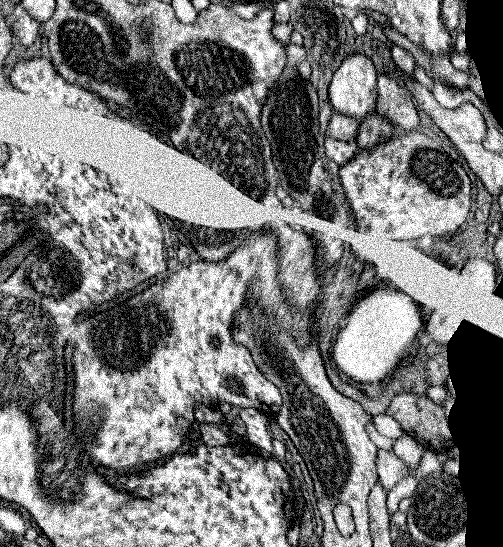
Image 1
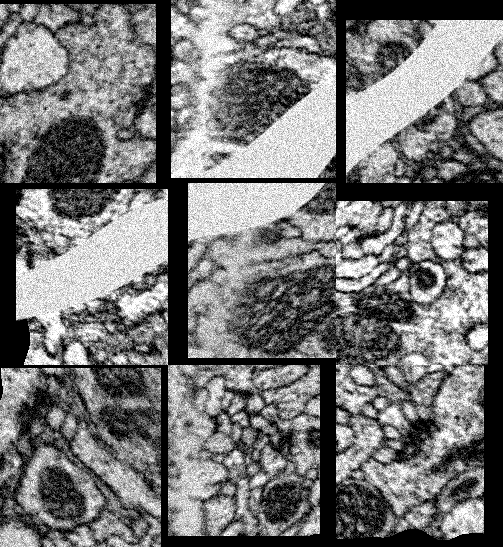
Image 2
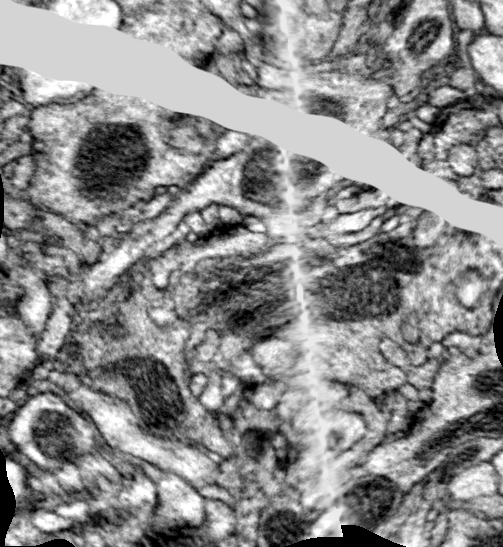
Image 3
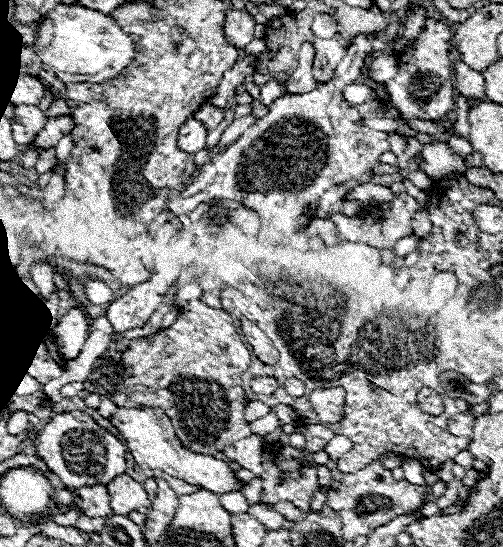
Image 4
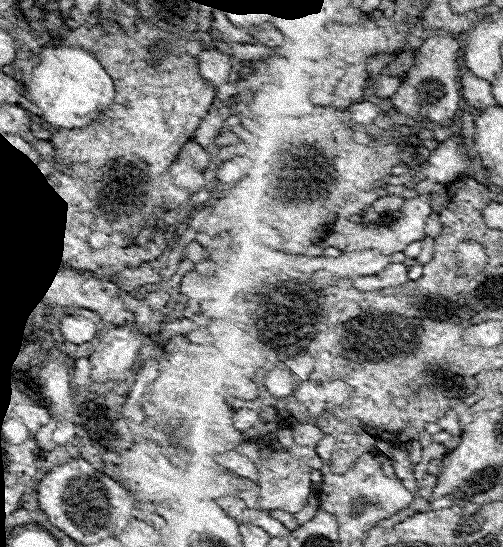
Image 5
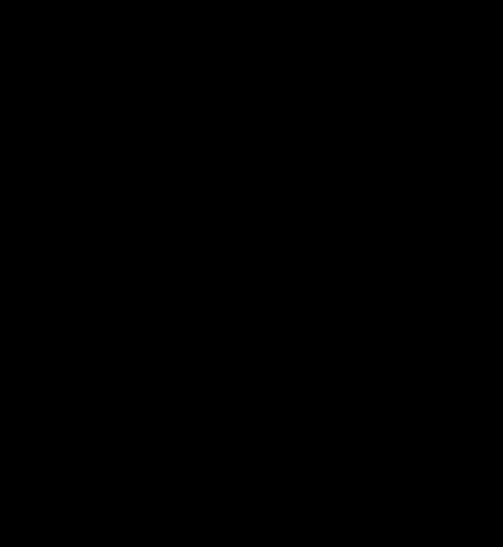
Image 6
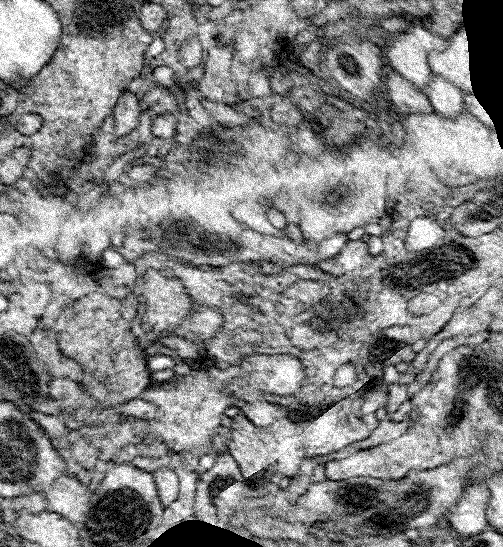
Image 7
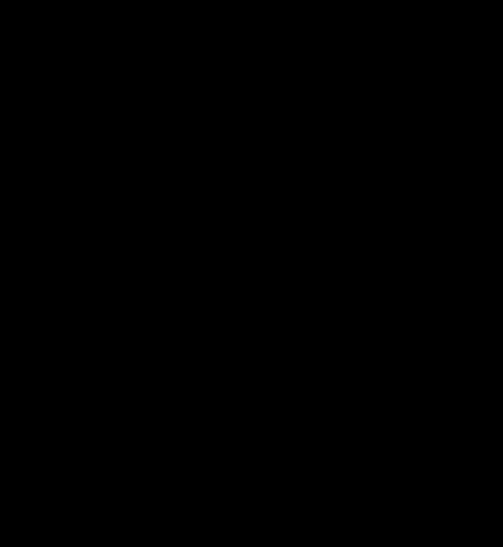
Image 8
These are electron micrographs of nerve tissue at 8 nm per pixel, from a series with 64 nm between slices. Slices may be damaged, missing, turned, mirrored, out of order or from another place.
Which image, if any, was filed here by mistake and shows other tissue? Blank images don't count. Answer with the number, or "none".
1

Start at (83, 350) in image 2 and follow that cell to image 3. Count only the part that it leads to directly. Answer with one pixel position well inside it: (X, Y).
(60, 321)

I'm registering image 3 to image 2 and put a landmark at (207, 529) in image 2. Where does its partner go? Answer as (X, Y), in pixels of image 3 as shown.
(203, 527)

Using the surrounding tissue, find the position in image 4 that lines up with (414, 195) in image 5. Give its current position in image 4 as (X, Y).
(401, 188)

